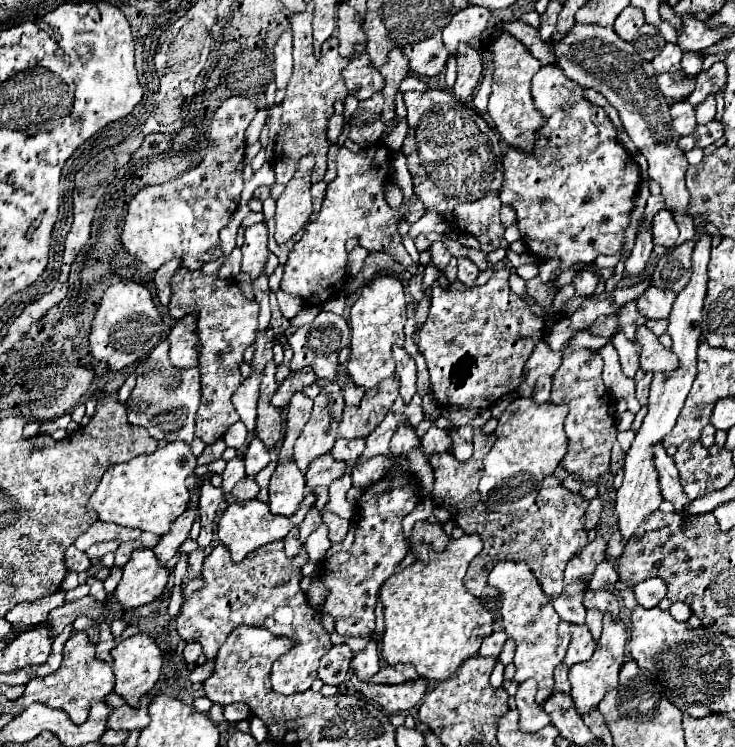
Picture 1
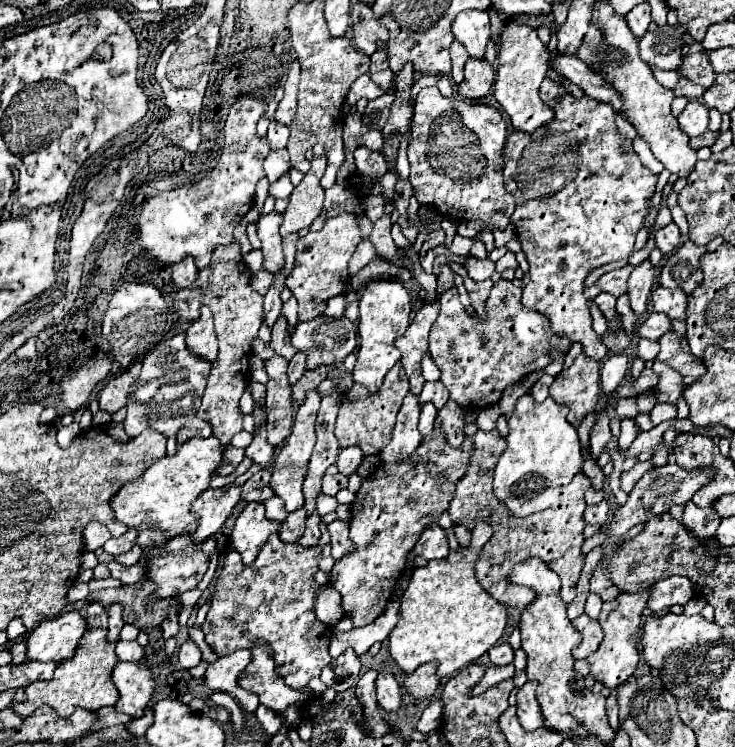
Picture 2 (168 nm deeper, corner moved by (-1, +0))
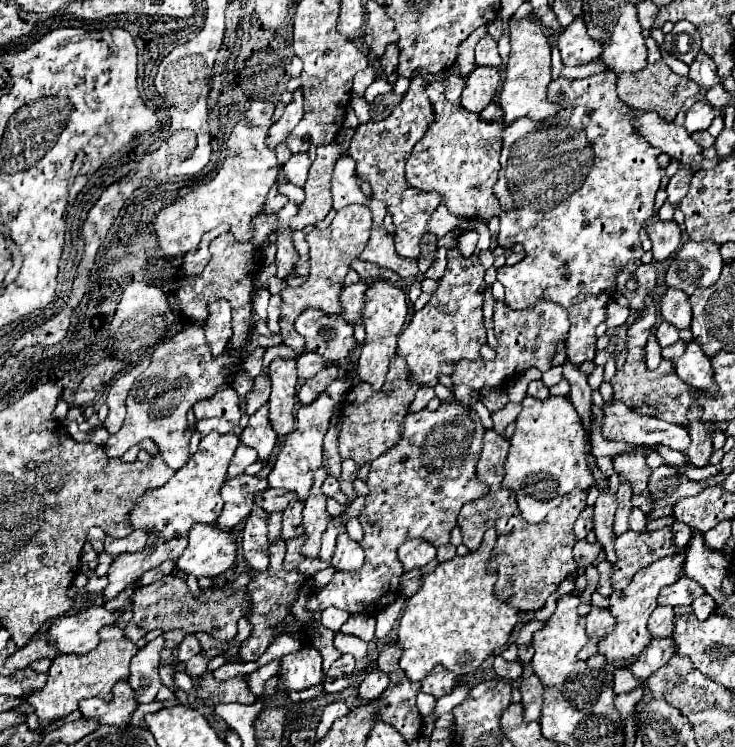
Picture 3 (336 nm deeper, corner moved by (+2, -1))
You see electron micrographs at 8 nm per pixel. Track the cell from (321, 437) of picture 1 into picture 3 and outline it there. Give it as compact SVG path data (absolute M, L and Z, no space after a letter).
M325 467L315 471L315 483L311 487L311 493L309 493L307 501L305 501L303 527L305 527L307 541L301 547L301 555L303 557L317 557L319 555L321 535L327 529L327 523L329 523L329 513L325 509L325 495L321 491L321 485L323 485L325 477L327 477Z

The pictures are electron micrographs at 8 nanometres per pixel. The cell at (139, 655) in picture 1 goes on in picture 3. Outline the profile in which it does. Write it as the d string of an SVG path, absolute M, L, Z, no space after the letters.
M119 681L113 687L113 699L109 703L99 699L83 699L81 701L81 713L83 717L95 717L99 725L117 725L125 727L131 719L131 713L135 711L137 701L133 697L133 689L127 681Z

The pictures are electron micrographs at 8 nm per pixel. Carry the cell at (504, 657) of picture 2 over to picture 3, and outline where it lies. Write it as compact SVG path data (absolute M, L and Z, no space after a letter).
M501 655L495 657L493 669L495 669L495 673L497 673L501 679L505 679L505 681L519 679L521 673L523 673L523 665L521 665L521 663L517 663L517 661L515 661L515 663L509 663L509 661L505 661Z

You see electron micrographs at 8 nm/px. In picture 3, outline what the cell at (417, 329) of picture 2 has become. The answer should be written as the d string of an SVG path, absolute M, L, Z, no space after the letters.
M449 249L447 253L447 269L445 275L439 279L439 287L437 291L431 295L429 303L417 311L411 319L411 323L401 331L399 335L399 343L397 343L397 353L401 357L405 357L413 379L419 385L437 385L441 375L451 375L451 371L455 369L455 363L459 359L469 359L469 361L481 361L483 357L479 355L479 349L487 343L487 333L483 327L483 293L487 289L485 283L485 267L479 263L477 255L471 257L463 257L459 249Z

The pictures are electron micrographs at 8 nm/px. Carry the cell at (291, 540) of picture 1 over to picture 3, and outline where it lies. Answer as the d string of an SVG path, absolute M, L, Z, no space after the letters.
M291 501L289 507L283 511L283 539L293 539L303 535L301 525L301 513L303 513L303 501Z

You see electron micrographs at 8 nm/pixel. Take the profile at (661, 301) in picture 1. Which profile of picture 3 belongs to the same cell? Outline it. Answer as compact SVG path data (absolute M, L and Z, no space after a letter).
M667 289L667 293L661 299L661 315L677 329L689 329L691 305L689 305L687 293L679 289Z

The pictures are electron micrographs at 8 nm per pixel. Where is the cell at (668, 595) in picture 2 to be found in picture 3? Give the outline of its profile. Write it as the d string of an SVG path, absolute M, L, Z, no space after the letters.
M683 575L677 583L665 587L659 595L659 605L669 605L669 607L675 607L675 605L691 605L697 597L701 597L705 591L703 587L689 579L687 575Z

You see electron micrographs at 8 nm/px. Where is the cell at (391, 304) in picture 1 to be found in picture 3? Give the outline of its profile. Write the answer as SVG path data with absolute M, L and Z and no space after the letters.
M387 281L371 283L371 287L367 289L367 303L365 303L365 309L363 309L363 321L365 321L367 339L365 339L365 345L361 349L357 375L359 375L361 381L369 383L373 389L381 389L383 383L385 383L387 365L389 365L389 359L397 351L397 335L401 333L401 329L405 325L405 319L407 319L405 293L399 287L395 287L395 285L387 283Z

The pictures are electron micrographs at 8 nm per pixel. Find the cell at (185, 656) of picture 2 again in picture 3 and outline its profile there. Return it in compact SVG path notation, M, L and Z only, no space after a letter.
M187 635L187 637L183 639L183 643L179 645L179 649L177 649L177 659L185 663L185 661L189 661L193 655L197 655L197 653L201 653L199 639L197 639L195 635Z

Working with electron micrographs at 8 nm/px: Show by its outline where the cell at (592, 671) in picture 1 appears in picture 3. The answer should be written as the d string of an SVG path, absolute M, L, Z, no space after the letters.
M681 549L677 555L673 555L673 557L663 557L663 559L655 561L655 563L651 563L647 569L639 571L639 573L633 577L633 581L631 581L631 585L629 585L627 589L623 589L623 591L613 591L613 595L609 597L609 599L611 599L609 609L611 609L611 613L613 613L613 617L617 619L617 625L615 625L615 629L613 629L609 635L605 635L605 639L599 643L599 653L601 653L609 663L613 663L613 661L623 661L623 663L627 665L627 657L631 657L631 659L637 659L637 657L639 657L639 653L641 653L641 651L647 647L647 643L651 641L651 633L649 633L649 629L647 629L647 619L649 619L649 615L653 613L653 609L659 605L659 603L657 603L659 591L661 591L663 587L675 583L681 575L683 575L683 549Z

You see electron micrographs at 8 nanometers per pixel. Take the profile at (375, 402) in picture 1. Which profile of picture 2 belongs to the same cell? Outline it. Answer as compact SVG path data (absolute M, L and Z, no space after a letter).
M402 364L394 366L386 374L384 384L376 394L370 394L364 386L358 386L358 384L354 384L348 392L344 392L342 394L344 400L340 404L340 412L336 418L336 430L334 430L340 448L360 446L364 456L376 454L390 440L390 432L392 432L394 422L396 422L398 408L402 406L402 398L406 394L408 394L408 378L402 370Z

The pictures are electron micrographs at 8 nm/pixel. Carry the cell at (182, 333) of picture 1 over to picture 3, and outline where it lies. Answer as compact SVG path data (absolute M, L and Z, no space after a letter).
M215 301L209 305L209 311L211 313L203 329L211 345L211 353L221 355L225 351L227 339L231 339L231 307L227 301Z

